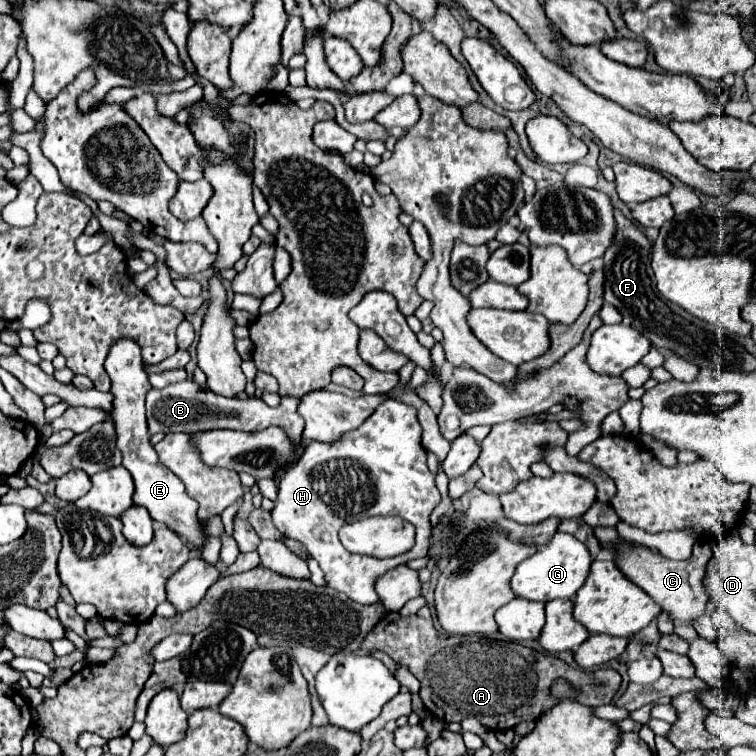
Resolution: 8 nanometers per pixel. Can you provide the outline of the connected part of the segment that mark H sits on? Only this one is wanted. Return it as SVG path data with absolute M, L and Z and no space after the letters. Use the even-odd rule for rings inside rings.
M386 399L358 429L350 431L346 439L308 445L302 459L280 479L280 493L270 515L280 535L302 543L320 563L328 587L346 593L356 603L370 605L378 601L374 583L380 575L410 559L426 557L430 545L430 515L438 503L440 491L426 465L422 427L416 411L410 405ZM382 513L404 513L398 517L416 527L416 545L408 553L376 559L350 553L342 547L338 539L342 525Z

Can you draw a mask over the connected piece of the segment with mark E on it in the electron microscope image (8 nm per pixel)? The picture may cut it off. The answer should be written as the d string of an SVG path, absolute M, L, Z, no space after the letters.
M120 339L118 343L114 343L112 345L112 351L110 351L108 359L106 359L106 371L110 375L112 389L114 387L120 387L120 395L118 395L120 399L116 399L116 395L114 395L114 401L112 401L112 421L114 421L116 435L118 435L118 449L122 451L122 457L124 457L124 463L122 465L130 471L130 475L134 479L134 485L136 485L134 503L146 507L150 511L152 519L166 523L172 531L176 531L180 535L186 535L194 543L204 543L206 537L200 531L200 519L196 517L198 503L194 503L194 499L190 499L186 495L186 487L182 487L182 481L166 465L160 463L158 453L154 451L154 447L150 443L150 433L148 433L148 427L146 427L146 407L144 407L146 405L146 393L150 391L150 383L148 383L148 375L144 373L144 363L142 363L142 355L140 355L138 343L134 343L132 339Z

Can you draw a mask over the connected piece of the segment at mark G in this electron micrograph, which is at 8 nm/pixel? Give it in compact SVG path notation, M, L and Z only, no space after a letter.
M556 533L546 547L540 547L532 557L522 561L516 567L516 573L510 581L510 587L516 597L530 601L552 601L552 599L570 599L586 581L592 565L592 557L584 543L568 533Z

